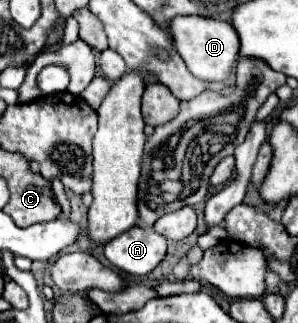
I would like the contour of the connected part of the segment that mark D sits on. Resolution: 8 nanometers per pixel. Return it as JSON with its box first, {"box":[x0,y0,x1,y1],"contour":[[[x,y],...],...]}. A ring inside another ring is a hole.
{"box":[170,16,240,82],"contour":[[[176,16],[170,24],[172,38],[176,40],[176,50],[186,62],[188,70],[206,82],[226,82],[236,68],[240,54],[240,38],[236,30],[222,20],[200,18],[200,16]]]}

